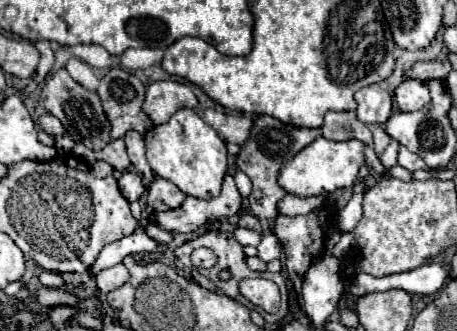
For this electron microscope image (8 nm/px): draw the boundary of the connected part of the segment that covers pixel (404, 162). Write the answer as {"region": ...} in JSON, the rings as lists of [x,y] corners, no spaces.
{"region":[[[405,146],[399,148],[399,164],[401,164],[403,168],[407,168],[409,172],[415,172],[415,170],[431,170],[431,168],[421,160],[421,156],[409,152]]]}

